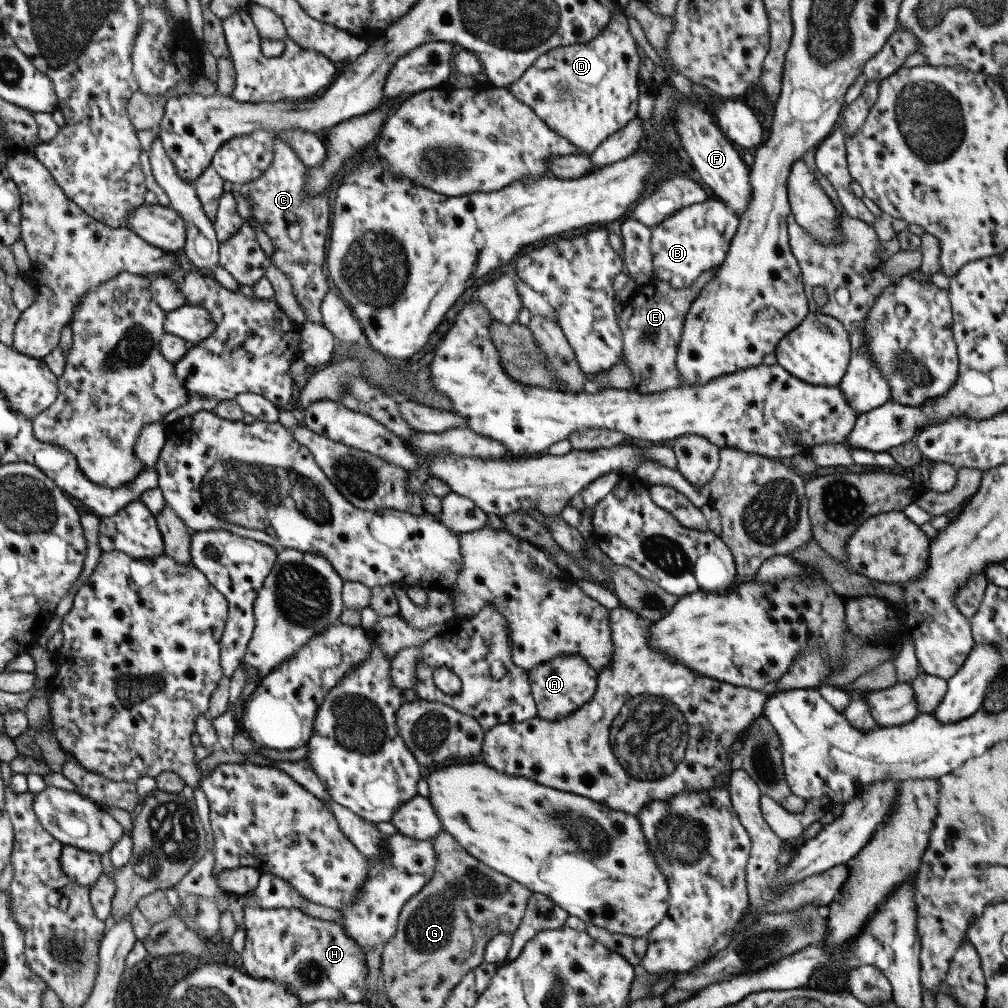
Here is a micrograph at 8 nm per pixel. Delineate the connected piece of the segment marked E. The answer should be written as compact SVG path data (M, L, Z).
M716 267L703 271L687 288L673 288L668 283L653 279L635 288L632 296L623 303L616 319L621 329L623 350L621 362L631 370L632 387L638 394L652 394L680 387L682 378L676 368L676 352L685 315L701 288L710 282Z

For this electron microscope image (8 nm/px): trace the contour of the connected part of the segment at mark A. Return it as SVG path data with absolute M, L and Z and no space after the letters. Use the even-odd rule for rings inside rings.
M575 654L551 658L545 664L537 664L526 672L537 716L548 721L569 716L571 712L576 711L582 704L591 699L596 689L597 673L585 660L581 660Z

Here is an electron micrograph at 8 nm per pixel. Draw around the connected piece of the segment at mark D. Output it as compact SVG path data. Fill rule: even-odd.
M624 10L613 13L601 33L585 43L555 47L538 56L507 88L519 102L526 104L545 125L557 135L579 149L579 154L589 156L609 135L621 130L636 118L639 52L628 30Z

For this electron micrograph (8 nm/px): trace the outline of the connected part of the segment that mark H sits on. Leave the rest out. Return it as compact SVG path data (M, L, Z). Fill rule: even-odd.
M253 892L240 897L245 938L243 950L239 953L241 966L250 978L269 980L293 991L299 1004L309 1004L316 1000L343 1000L355 1003L368 998L367 966L363 950L343 932L343 928L329 920L315 919L303 914L299 909L261 909L252 904Z

